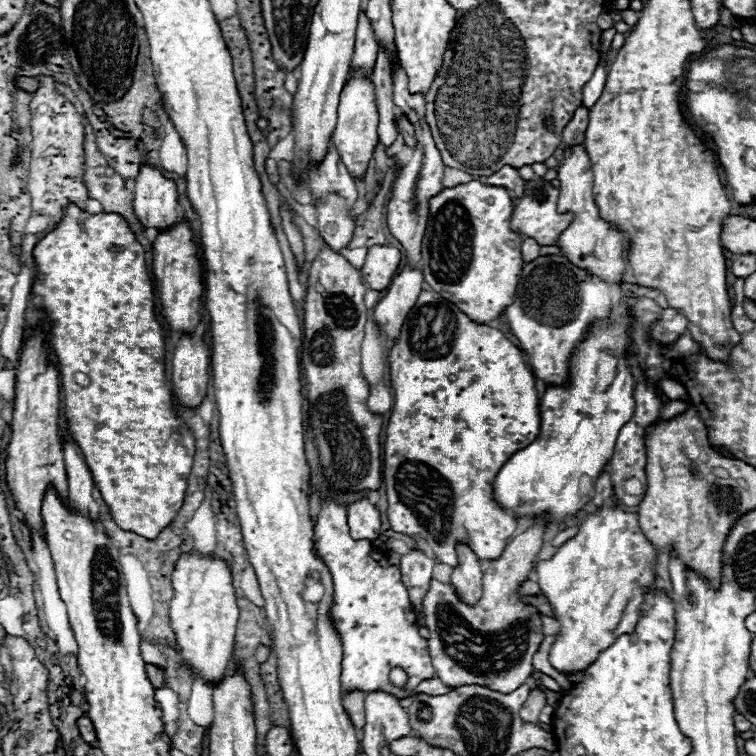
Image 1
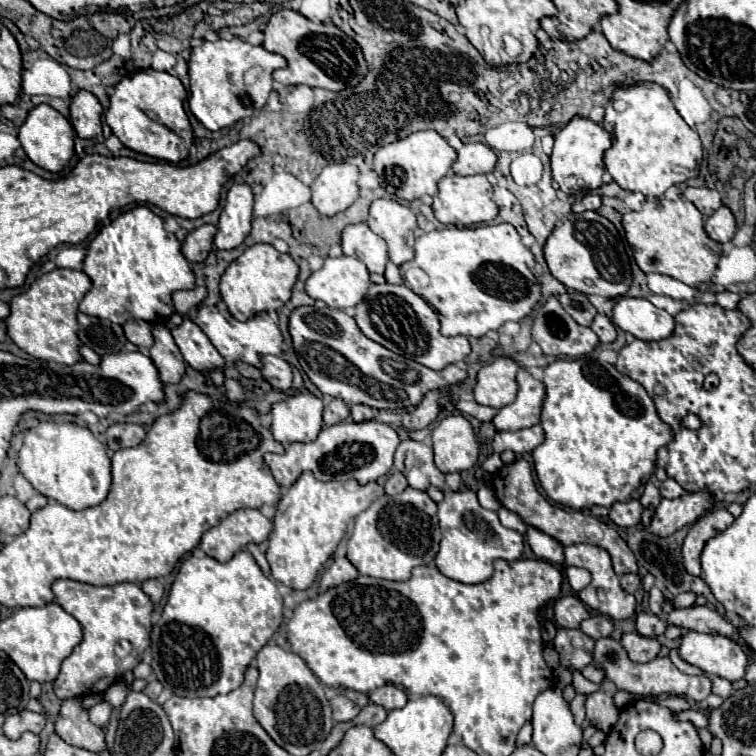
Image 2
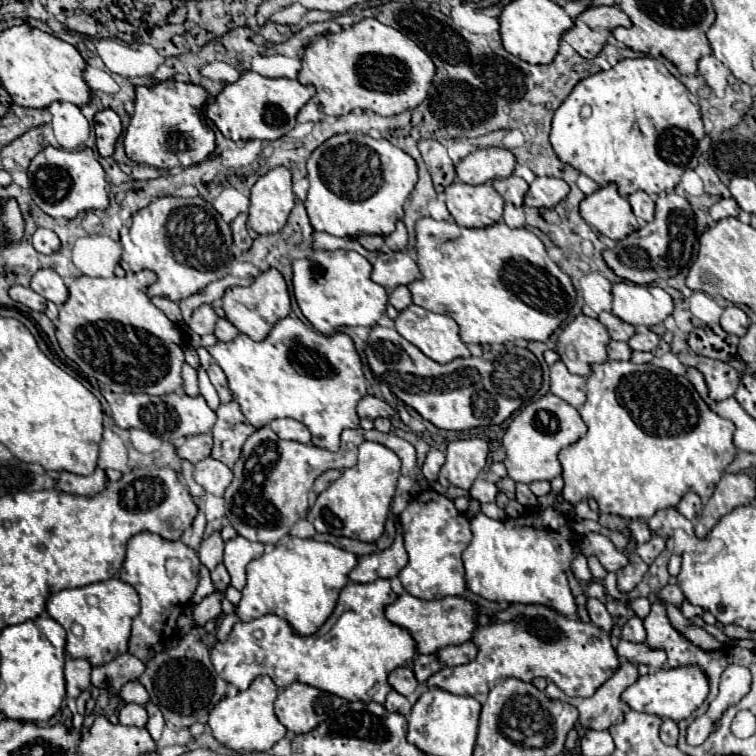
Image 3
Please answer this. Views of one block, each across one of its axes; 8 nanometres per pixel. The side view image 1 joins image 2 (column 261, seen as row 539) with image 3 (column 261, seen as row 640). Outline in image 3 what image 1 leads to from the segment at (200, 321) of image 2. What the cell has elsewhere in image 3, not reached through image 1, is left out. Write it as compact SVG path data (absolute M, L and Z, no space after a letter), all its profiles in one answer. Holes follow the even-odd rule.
M288 316L276 322L262 342L240 334L230 342L216 342L208 352L224 370L234 400L254 428L276 418L294 418L308 426L314 446L336 452L342 430L360 426L356 404L368 394L368 386L360 354L344 332L326 336L300 318Z

